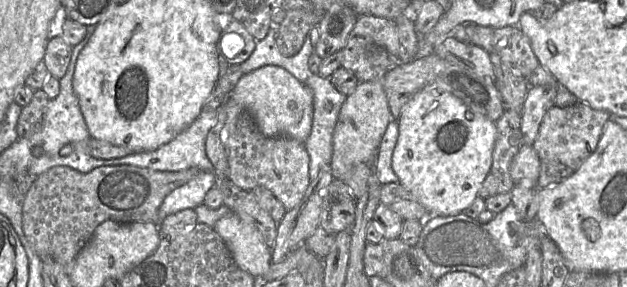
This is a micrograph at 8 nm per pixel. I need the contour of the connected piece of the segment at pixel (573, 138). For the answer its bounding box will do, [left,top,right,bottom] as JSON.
[532,101,610,171]

